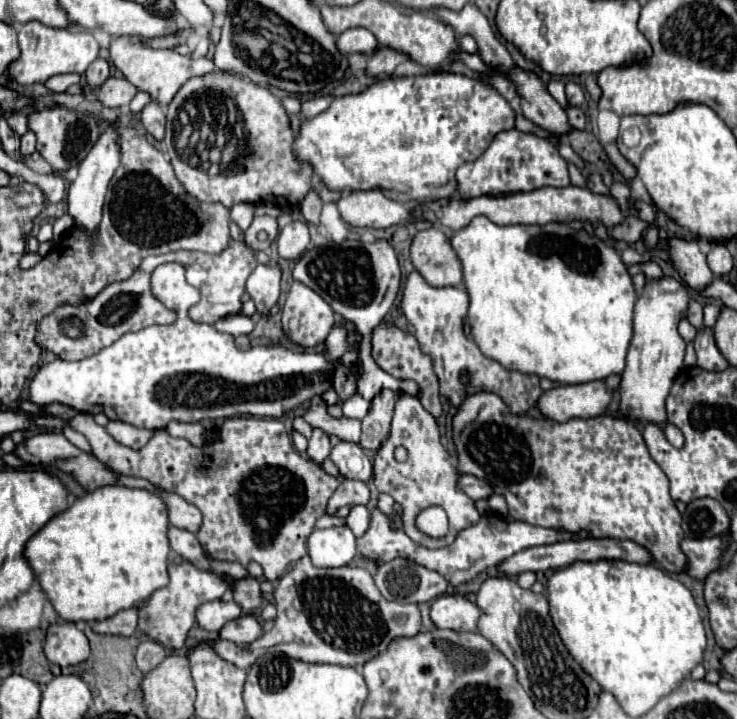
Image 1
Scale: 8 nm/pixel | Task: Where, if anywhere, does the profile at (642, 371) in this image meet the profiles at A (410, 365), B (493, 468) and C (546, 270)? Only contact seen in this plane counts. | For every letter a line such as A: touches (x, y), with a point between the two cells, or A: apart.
A: apart
B: touches (627, 419)
C: touches (633, 334)

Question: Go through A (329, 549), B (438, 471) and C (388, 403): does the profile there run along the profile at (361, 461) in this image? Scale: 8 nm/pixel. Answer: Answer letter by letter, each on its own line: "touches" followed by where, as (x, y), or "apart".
A: apart
B: touches (372, 466)
C: touches (362, 448)

